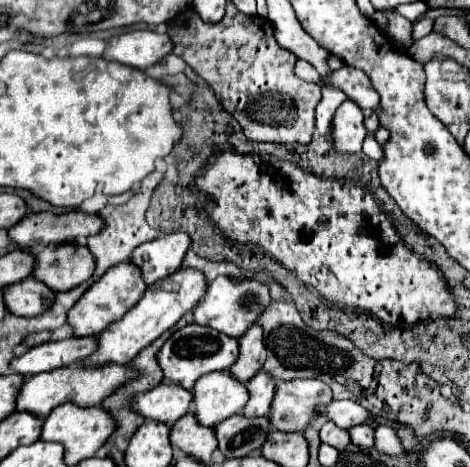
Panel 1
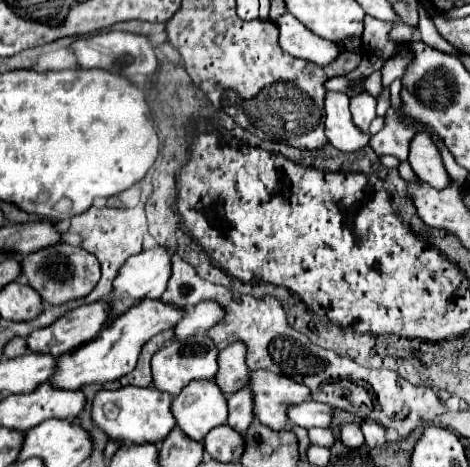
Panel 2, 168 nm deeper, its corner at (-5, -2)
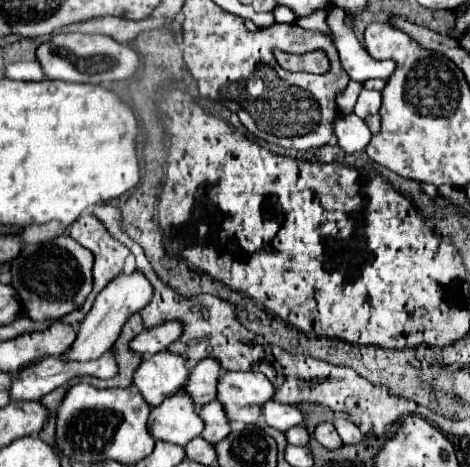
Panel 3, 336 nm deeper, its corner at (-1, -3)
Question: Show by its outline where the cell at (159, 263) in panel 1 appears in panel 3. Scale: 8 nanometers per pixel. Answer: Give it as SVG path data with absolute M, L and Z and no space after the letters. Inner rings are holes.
M132 272L132 274L120 274L120 278L116 278L116 282L110 282L98 296L96 302L92 306L92 310L86 314L86 318L80 322L80 328L76 332L76 340L74 344L64 352L64 360L66 362L86 362L86 360L96 360L100 358L106 350L112 348L112 344L116 342L124 322L138 310L142 310L148 304L148 298L152 298L152 286L150 282L140 274L140 272Z

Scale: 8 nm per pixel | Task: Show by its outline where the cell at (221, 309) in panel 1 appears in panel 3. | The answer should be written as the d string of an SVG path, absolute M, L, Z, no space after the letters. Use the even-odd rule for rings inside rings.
M166 322L162 326L144 330L130 340L130 350L140 356L162 352L170 342L174 342L180 336L180 330L182 326L178 322Z

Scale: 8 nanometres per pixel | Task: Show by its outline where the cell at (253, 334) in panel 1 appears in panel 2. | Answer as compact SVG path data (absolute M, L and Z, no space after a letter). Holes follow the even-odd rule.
M236 341L220 351L220 373L216 373L214 381L228 395L250 383L250 367L246 363L246 353L248 347L242 341Z

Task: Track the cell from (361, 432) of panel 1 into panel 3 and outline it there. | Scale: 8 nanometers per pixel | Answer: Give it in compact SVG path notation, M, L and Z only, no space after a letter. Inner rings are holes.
M322 422L314 428L314 438L324 446L324 448L338 448L342 446L340 442L340 436L336 434L334 426L330 422Z

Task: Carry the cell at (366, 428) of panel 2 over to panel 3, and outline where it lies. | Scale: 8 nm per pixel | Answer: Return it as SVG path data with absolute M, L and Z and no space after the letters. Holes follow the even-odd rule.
M336 416L336 418L332 418L332 424L334 424L334 428L336 428L336 432L340 434L340 438L342 438L344 444L358 444L358 442L362 442L364 434L362 434L362 432L358 430L358 426L356 426L354 422L350 422L348 418Z

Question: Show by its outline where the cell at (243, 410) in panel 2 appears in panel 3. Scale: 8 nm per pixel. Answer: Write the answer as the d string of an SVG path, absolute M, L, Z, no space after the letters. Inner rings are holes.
M210 402L206 406L202 406L202 410L198 412L198 416L204 422L204 430L202 430L202 438L210 444L218 444L220 440L224 440L230 434L230 426L228 420L224 420L224 410L220 406L220 402Z

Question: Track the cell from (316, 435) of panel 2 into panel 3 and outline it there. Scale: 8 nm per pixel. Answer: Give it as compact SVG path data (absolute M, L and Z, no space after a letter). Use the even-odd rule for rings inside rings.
M292 426L284 434L286 434L288 444L294 444L294 446L306 446L308 440L310 440L310 434L304 426Z

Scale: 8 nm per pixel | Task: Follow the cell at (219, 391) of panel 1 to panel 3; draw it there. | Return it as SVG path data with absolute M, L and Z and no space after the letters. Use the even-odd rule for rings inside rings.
M180 392L172 398L166 398L160 406L152 408L148 418L148 430L154 440L186 446L192 438L200 436L204 424L200 422L196 408L192 408L192 398Z

